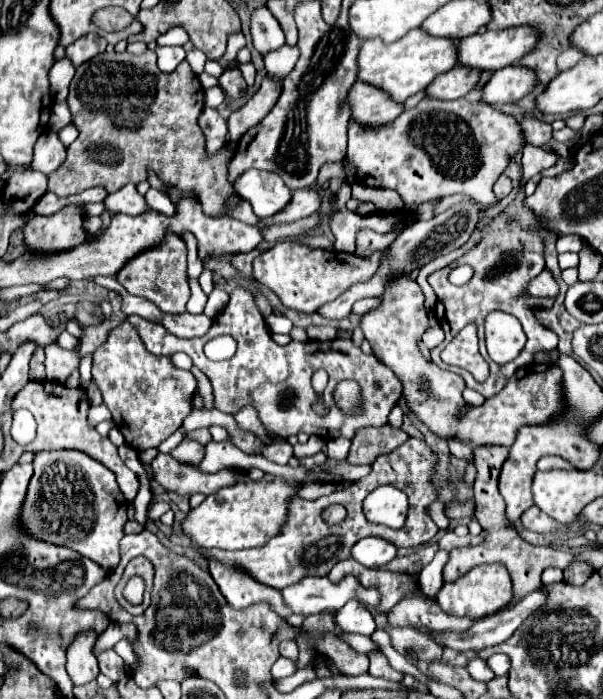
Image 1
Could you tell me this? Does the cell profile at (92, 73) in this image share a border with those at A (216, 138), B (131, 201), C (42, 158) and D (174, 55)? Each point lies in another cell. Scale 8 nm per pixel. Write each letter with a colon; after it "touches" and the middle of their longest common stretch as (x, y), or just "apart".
A: touches (205, 136)
B: touches (122, 187)
C: touches (61, 164)
D: touches (160, 69)

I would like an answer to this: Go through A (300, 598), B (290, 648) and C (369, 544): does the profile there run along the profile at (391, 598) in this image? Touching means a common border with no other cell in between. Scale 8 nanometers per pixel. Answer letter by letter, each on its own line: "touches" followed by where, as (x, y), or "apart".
A: touches (363, 585)
B: apart
C: touches (364, 565)

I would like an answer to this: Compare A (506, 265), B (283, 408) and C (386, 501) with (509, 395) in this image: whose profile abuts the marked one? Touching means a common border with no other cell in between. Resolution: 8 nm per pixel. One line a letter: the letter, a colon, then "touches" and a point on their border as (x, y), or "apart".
A: touches (509, 378)
B: touches (391, 371)
C: apart

